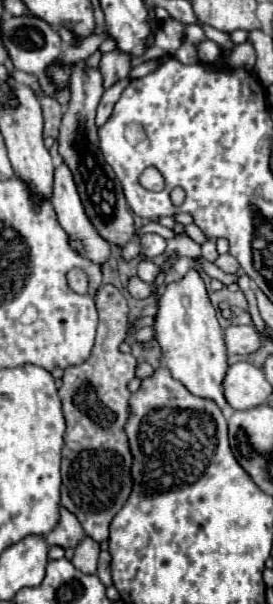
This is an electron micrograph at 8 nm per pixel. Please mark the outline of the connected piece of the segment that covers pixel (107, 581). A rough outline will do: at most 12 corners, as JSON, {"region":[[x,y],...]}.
{"region":[[111,554],[99,556],[97,576],[111,586]]}

